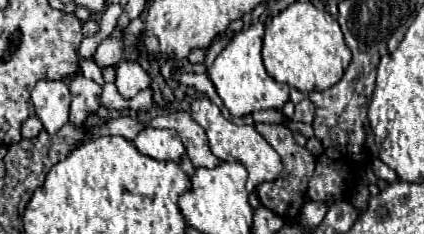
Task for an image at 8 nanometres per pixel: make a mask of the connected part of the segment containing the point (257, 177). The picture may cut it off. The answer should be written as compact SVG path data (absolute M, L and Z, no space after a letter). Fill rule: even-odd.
M209 98L193 100L191 102L191 116L205 130L205 134L209 138L211 152L219 160L223 160L223 162L241 162L247 168L247 172L249 172L247 190L249 192L253 192L263 182L273 182L275 178L279 178L279 174L283 170L281 158L279 158L279 154L269 146L269 142L253 126L237 126L237 124L229 122L221 114L221 110Z

